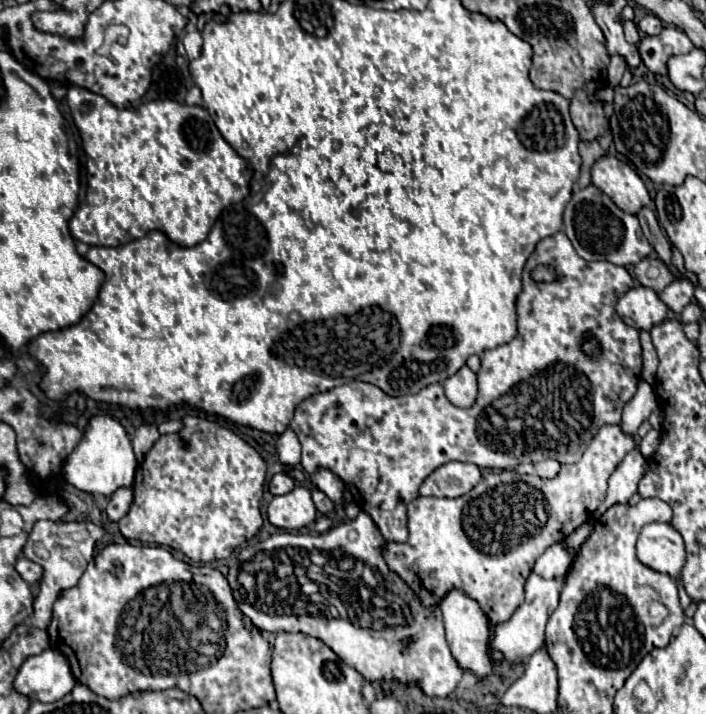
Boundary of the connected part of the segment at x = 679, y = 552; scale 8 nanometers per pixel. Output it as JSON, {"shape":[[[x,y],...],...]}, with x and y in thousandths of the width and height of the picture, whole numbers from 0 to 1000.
{"shape":[[[919,732],[905,746],[902,780],[919,797],[959,811],[970,789],[970,763],[948,732]]]}

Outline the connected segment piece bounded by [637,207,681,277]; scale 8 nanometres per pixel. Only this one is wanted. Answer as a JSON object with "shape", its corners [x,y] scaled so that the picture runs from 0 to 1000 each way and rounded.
{"shape":[[[911,290],[911,293],[902,298],[902,307],[905,307],[905,312],[908,312],[908,321],[911,321],[916,338],[925,343],[928,354],[933,357],[933,363],[942,366],[942,368],[948,371],[948,377],[950,377],[959,388],[965,388],[965,385],[959,382],[959,377],[950,374],[950,340],[948,340],[942,324],[933,318],[931,304],[925,301],[925,296],[922,296],[919,290]]]}

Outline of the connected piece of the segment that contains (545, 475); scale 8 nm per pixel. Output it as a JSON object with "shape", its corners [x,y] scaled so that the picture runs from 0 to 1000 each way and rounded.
{"shape":[[[772,643],[772,646],[758,651],[758,660],[766,671],[783,671],[786,665],[792,665],[792,657],[795,657],[795,651],[783,643]]]}

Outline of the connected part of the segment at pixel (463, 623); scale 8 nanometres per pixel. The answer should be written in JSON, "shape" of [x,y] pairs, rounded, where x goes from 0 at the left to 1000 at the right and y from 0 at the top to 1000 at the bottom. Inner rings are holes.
{"shape":[[[639,828],[622,850],[627,859],[633,901],[650,934],[667,940],[678,951],[693,948],[698,943],[698,929],[693,923],[693,867],[684,861],[678,847],[670,839],[659,836],[653,828]]]}

